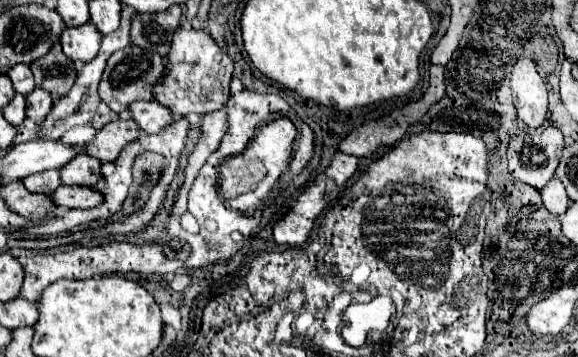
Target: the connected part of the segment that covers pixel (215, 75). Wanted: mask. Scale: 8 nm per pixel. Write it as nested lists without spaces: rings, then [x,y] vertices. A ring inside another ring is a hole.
[[[176,28],[174,36],[172,36],[170,52],[166,56],[166,74],[156,82],[156,86],[152,88],[152,94],[154,94],[154,100],[158,104],[166,106],[174,114],[180,114],[180,116],[186,116],[190,112],[194,112],[194,114],[208,114],[208,112],[220,110],[228,102],[232,72],[234,72],[232,58],[226,52],[222,52],[222,48],[214,42],[214,38],[206,30]]]

